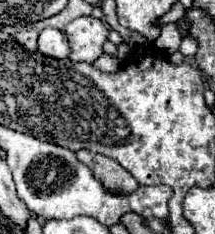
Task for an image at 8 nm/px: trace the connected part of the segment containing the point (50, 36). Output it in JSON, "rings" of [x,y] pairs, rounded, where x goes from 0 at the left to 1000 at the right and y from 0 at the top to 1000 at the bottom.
{"rings":[[[209,120],[181,145],[181,222],[200,239],[265,248],[265,256],[312,248],[321,239],[321,179],[312,179],[302,137],[284,137],[265,120]]]}

